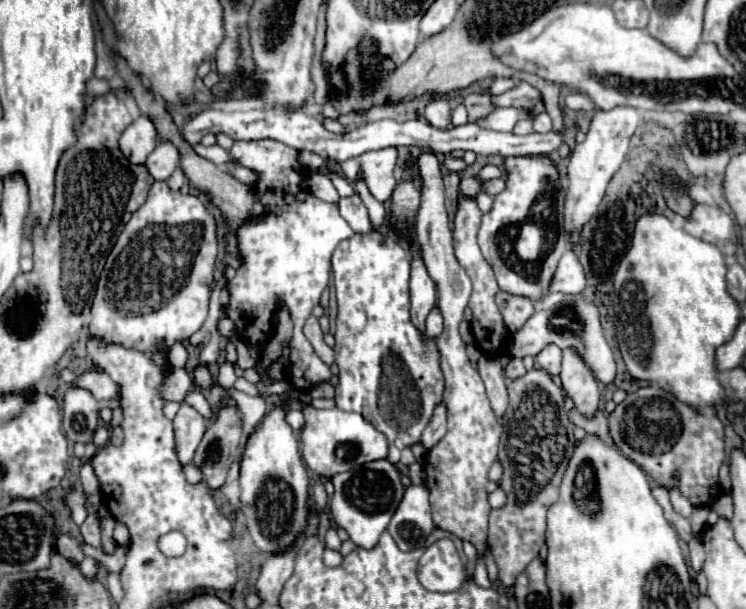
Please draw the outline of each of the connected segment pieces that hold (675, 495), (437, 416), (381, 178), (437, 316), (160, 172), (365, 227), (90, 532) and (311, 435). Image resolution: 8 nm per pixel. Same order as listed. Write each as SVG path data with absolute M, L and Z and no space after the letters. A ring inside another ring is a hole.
M671 489L669 495L671 495L671 505L673 505L673 509L675 509L679 515L683 515L683 517L689 519L689 517L691 517L691 511L693 511L693 505L681 495L679 489Z
M437 405L437 409L435 409L435 413L433 413L433 419L431 419L431 423L427 425L427 429L423 431L423 437L421 437L421 445L425 447L425 449L431 449L431 447L435 447L441 439L443 439L443 435L445 435L445 427L447 427L447 415L445 415L445 405Z
M385 147L379 151L361 153L359 157L351 157L341 165L341 169L351 183L357 183L361 179L371 195L379 203L385 203L391 199L391 193L397 185L393 175L397 157L399 151L395 147Z
M433 307L425 321L425 333L427 333L427 337L439 337L441 331L443 331L443 315L441 315L439 307Z
M161 139L157 143L157 147L153 149L153 153L147 157L145 165L157 181L167 181L171 177L171 173L175 171L175 167L179 165L179 161L181 161L179 149L171 141Z
M357 195L341 199L337 205L339 205L339 211L341 211L343 219L351 225L353 231L357 231L357 233L373 231L371 221L369 221L369 215L367 215L367 209L365 209L363 201Z
M89 515L87 521L81 525L81 533L85 543L91 541L91 547L101 547L101 523L99 523L99 515ZM93 521L93 527L91 527Z
M311 405L305 407L305 429L301 431L301 453L309 469L317 471L323 477L333 477L341 471L349 471L349 467L357 467L375 459L387 457L387 439L379 433L371 423L367 423L357 413L333 409L315 409Z

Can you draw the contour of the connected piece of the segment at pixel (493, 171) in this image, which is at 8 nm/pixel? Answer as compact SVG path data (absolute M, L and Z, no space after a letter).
M487 165L483 167L476 176L478 182L486 182L503 175L503 170L498 166Z

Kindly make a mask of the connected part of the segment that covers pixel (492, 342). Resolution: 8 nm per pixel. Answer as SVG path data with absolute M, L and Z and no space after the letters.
M459 193L457 197L457 211L455 211L455 221L453 221L453 245L455 245L455 257L459 261L459 265L467 271L469 279L473 281L473 293L469 299L469 307L473 311L473 321L471 321L471 329L475 335L475 341L479 345L479 349L483 353L501 353L507 339L509 339L509 329L503 323L503 317L495 305L495 295L499 291L495 273L491 269L491 265L485 261L485 257L479 251L477 245L477 229L481 225L481 209L477 207L477 203L473 199L469 199L467 195Z

